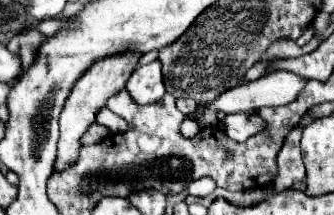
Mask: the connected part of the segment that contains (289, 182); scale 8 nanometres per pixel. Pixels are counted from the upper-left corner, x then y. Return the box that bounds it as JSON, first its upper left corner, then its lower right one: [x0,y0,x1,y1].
[273,126,305,192]

